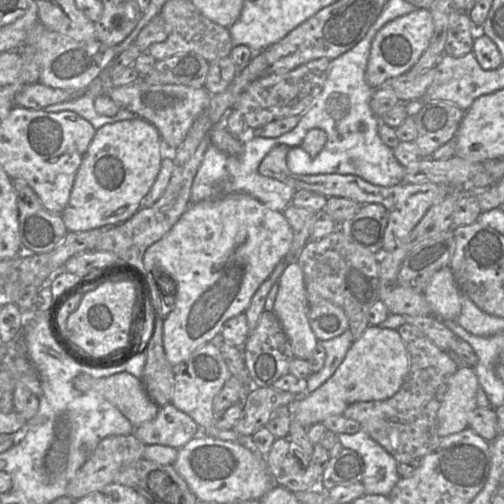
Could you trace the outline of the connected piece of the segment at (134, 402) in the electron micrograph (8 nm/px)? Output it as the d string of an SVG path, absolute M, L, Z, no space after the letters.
M126 372L100 379L80 374L73 379L72 384L82 393L95 391L103 396L134 428L153 420L160 408L147 394L143 381Z

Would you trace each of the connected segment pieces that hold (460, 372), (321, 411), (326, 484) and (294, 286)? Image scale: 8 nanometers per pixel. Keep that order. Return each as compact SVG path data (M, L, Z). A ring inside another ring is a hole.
M460 366L451 376L437 413L437 433L440 438L463 431L477 406L479 382L475 370Z
M369 325L335 373L318 389L293 402L293 421L308 428L329 416L342 415L350 404L389 399L401 388L408 371L409 355L398 331Z
M344 448L335 457L330 458L326 469L320 475L318 489L329 491L337 486L351 485L362 481L365 466L361 456L354 450Z
M292 260L278 279L278 291L273 306L295 357L307 360L318 339L311 329L308 312L310 304L300 265Z

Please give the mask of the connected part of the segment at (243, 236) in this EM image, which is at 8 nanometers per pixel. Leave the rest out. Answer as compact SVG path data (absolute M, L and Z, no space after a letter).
M232 193L216 200L191 203L160 240L147 248L145 271L155 278L169 277L173 295L163 316L163 347L172 366L186 361L200 346L220 337L223 324L244 313L259 286L270 276L278 262L290 252L293 230L283 212L273 211L247 193Z

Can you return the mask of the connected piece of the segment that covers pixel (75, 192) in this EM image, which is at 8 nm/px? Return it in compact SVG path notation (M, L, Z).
M141 117L97 129L77 171L68 205L61 214L67 231L108 228L130 219L150 191L165 155L159 131Z

